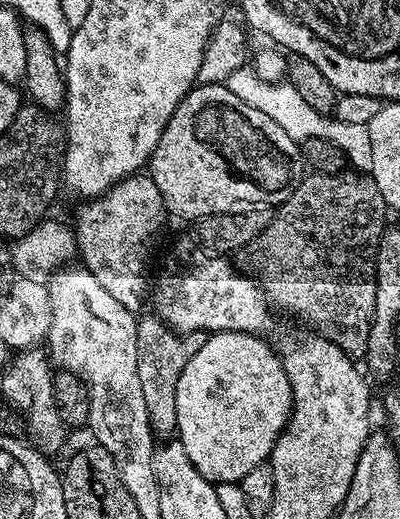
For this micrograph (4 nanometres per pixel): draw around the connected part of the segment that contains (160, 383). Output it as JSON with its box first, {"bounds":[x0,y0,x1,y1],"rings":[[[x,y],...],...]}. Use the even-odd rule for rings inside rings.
{"bounds":[136,315,205,439],"rings":[[[157,315],[138,317],[136,327],[136,369],[140,375],[140,387],[144,391],[144,407],[150,416],[150,428],[159,438],[170,439],[175,436],[176,423],[176,383],[180,383],[180,375],[184,375],[184,367],[188,367],[188,359],[204,347],[205,333],[176,333],[163,323]]]}

